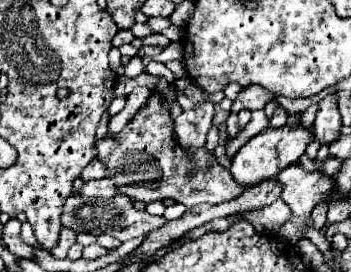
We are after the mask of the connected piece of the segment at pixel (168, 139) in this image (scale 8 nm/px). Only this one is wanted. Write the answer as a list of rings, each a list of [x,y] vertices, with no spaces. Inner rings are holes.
[[[151,93],[149,101],[135,113],[135,117],[117,137],[107,137],[97,143],[97,159],[109,167],[109,179],[113,179],[119,185],[121,193],[129,195],[129,199],[133,201],[151,203],[171,197],[191,209],[199,203],[217,205],[223,201],[231,201],[237,199],[245,189],[251,189],[237,187],[229,171],[223,169],[213,159],[213,155],[205,151],[205,147],[195,151],[191,157],[181,149],[173,135],[173,119],[159,93]],[[191,161],[195,167],[199,167],[199,173],[195,177],[187,175]]]

